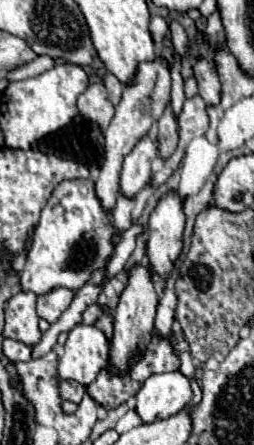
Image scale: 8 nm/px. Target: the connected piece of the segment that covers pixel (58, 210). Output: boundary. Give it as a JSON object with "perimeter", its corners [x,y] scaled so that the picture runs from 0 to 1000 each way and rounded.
{"perimeter":[[[291,400],[291,404],[260,404],[236,409],[213,427],[213,436],[197,440],[189,458],[165,472],[157,499],[134,517],[134,544],[126,557],[110,566],[110,584],[102,598],[79,616],[79,638],[87,652],[118,652],[142,661],[181,661],[205,647],[276,647],[276,652],[307,652],[331,638],[354,634],[362,616],[378,607],[402,607],[425,589],[425,580],[449,566],[449,544],[441,535],[465,526],[441,481],[425,472],[402,472],[402,454],[386,454],[378,427],[370,427],[370,404],[354,400]]]}

